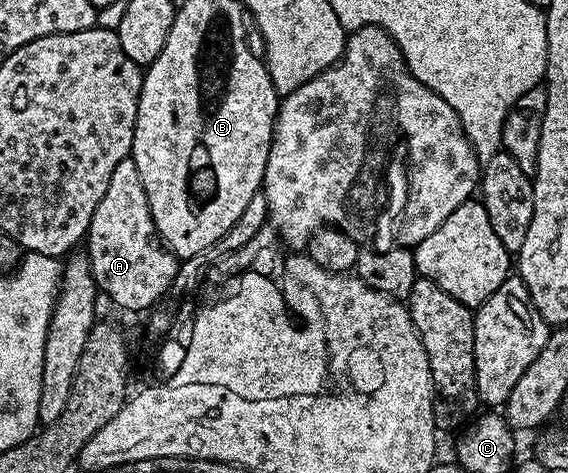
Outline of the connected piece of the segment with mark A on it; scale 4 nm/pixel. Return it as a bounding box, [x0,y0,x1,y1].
[88,156,179,310]

